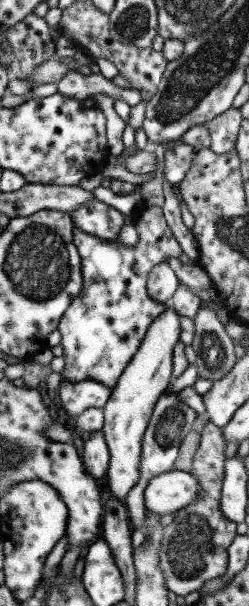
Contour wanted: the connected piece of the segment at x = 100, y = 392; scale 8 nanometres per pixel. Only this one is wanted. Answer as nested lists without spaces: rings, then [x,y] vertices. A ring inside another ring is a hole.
[[[91,380],[74,384],[60,381],[58,394],[56,394],[57,404],[66,415],[77,418],[80,411],[84,411],[88,407],[104,407],[110,393],[108,387]]]

